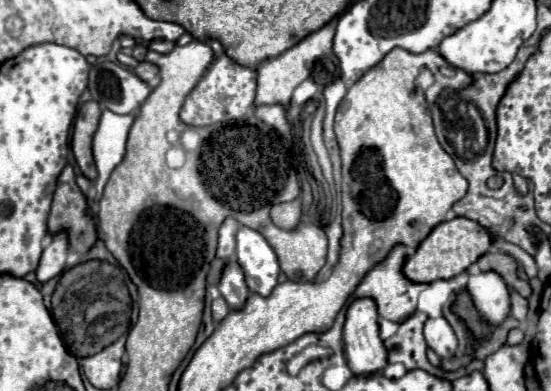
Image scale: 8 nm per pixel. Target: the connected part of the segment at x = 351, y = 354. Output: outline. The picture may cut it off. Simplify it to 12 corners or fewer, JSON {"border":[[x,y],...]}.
{"border":[[372,298],[346,310],[344,356],[354,374],[388,364]]}

